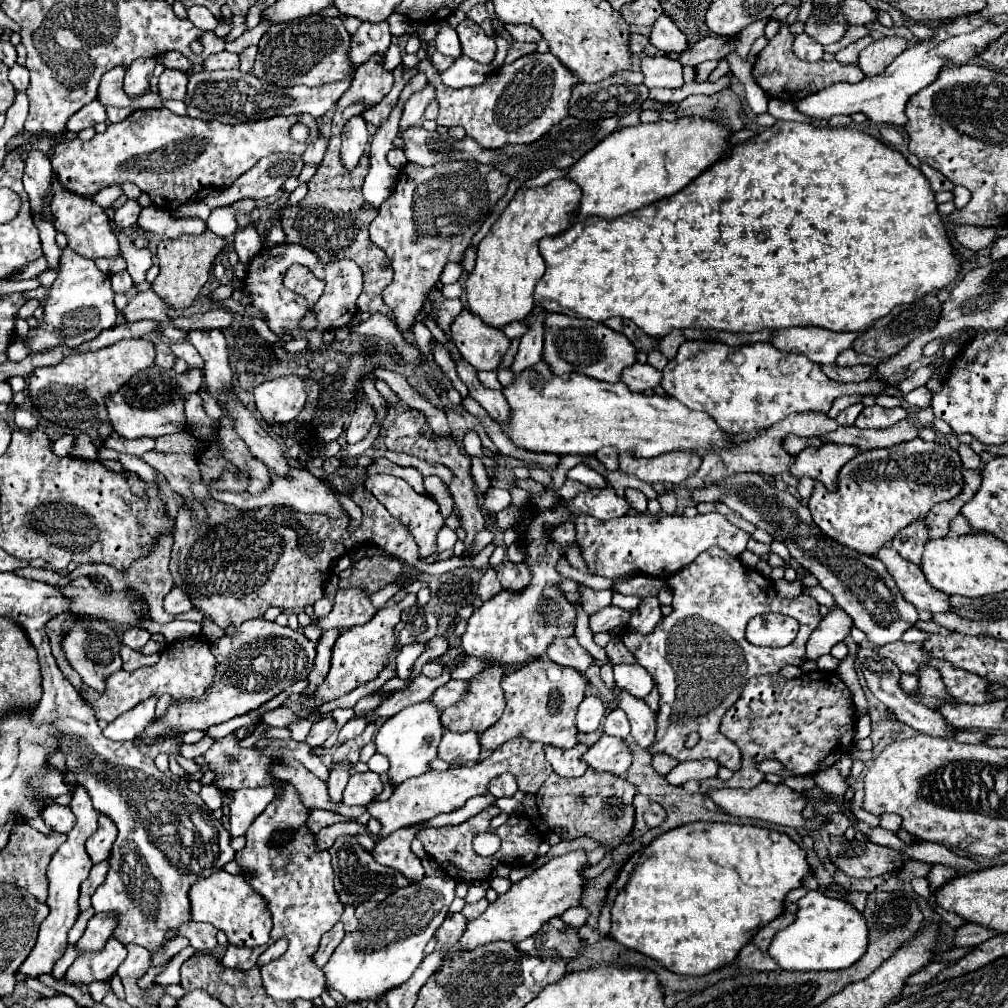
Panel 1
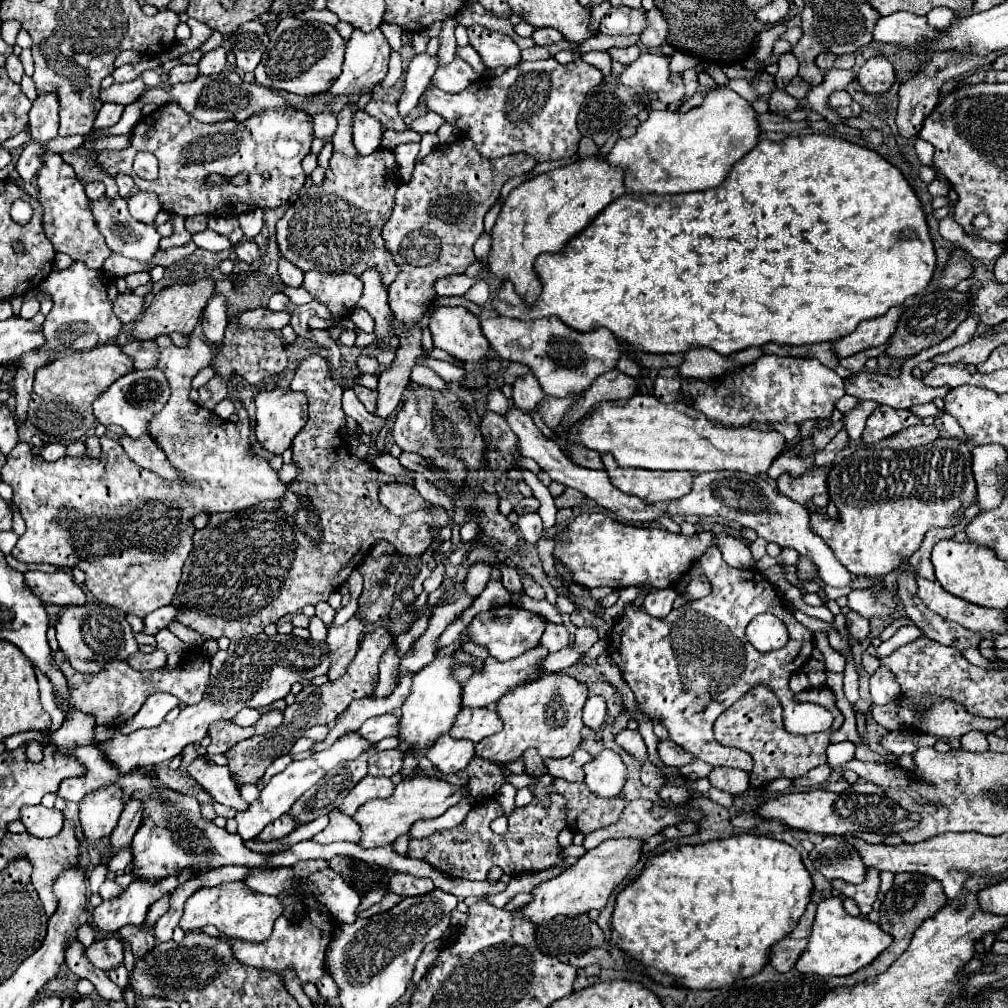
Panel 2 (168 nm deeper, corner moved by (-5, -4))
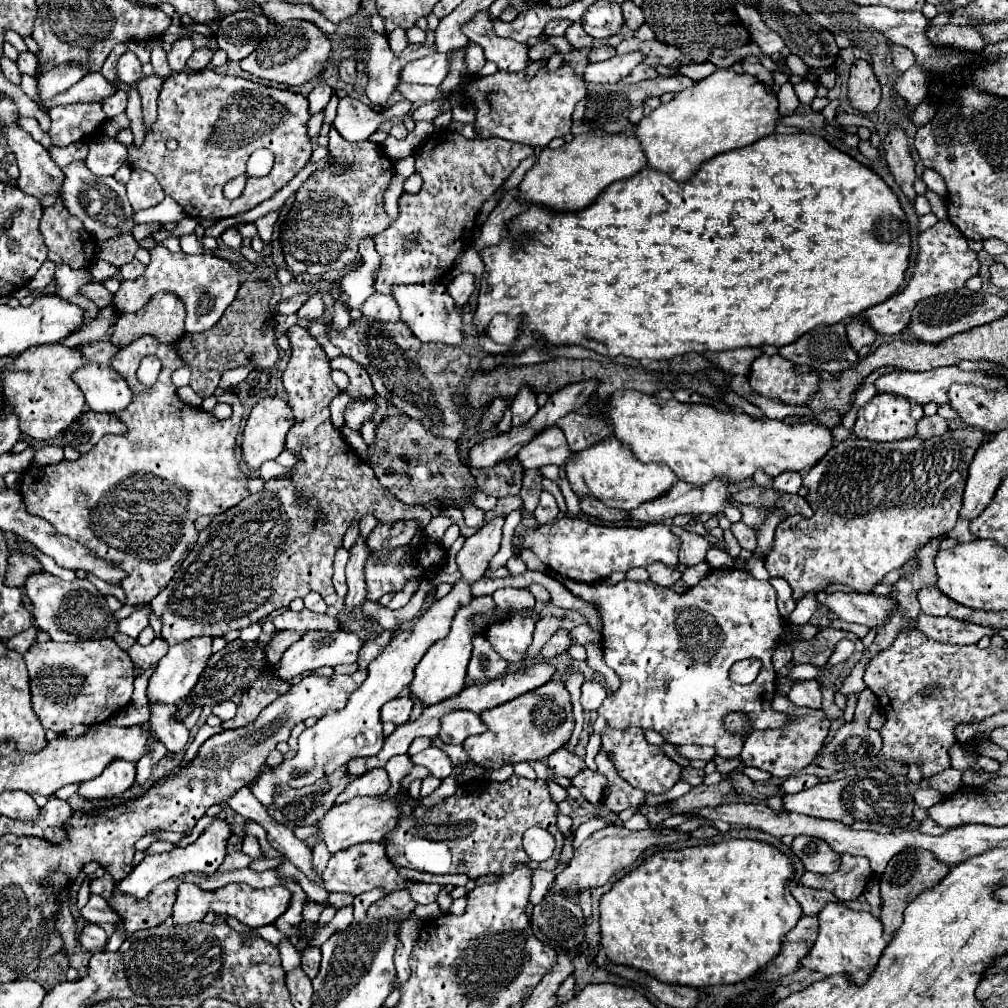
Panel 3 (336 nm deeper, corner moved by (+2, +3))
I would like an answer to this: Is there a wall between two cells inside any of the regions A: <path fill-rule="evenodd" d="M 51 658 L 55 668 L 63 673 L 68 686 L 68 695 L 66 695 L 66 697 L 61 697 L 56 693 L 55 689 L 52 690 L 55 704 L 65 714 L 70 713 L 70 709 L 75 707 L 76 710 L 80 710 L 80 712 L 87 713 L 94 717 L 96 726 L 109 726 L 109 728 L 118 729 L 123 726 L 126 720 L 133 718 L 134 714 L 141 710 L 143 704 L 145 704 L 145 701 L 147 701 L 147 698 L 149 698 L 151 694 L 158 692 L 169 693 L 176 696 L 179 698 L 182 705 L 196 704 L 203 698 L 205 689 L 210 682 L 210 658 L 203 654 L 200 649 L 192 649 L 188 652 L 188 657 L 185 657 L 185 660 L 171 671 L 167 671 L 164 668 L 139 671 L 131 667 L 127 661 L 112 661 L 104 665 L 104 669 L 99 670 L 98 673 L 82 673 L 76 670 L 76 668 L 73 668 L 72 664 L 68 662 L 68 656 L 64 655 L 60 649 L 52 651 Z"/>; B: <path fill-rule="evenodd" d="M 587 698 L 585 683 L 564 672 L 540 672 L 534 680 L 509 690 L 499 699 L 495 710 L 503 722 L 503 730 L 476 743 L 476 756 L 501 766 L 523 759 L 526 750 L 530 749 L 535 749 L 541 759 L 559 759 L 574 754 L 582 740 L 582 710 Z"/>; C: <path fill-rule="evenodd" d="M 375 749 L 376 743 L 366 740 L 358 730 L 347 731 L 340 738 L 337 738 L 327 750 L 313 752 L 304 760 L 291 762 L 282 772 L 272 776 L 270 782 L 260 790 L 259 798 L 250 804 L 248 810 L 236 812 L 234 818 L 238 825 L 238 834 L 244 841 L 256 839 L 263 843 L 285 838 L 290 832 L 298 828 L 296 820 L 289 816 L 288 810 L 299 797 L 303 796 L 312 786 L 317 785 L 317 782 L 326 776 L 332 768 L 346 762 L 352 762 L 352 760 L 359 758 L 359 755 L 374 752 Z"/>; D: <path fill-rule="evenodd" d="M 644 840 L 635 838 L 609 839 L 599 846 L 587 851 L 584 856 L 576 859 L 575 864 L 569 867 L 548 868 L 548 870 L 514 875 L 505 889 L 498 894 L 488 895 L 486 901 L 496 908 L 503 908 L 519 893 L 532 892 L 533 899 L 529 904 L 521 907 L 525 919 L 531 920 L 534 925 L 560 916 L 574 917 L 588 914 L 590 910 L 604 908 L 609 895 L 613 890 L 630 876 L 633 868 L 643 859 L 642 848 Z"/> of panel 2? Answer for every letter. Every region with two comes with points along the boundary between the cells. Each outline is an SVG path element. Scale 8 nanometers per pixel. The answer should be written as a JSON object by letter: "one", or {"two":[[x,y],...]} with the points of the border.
{"A":"one","B":"one","C":{"two":[[287,812],[285,811],[271,821],[256,838]]},"D":{"two":[[560,872],[554,877],[542,881],[532,891]]}}

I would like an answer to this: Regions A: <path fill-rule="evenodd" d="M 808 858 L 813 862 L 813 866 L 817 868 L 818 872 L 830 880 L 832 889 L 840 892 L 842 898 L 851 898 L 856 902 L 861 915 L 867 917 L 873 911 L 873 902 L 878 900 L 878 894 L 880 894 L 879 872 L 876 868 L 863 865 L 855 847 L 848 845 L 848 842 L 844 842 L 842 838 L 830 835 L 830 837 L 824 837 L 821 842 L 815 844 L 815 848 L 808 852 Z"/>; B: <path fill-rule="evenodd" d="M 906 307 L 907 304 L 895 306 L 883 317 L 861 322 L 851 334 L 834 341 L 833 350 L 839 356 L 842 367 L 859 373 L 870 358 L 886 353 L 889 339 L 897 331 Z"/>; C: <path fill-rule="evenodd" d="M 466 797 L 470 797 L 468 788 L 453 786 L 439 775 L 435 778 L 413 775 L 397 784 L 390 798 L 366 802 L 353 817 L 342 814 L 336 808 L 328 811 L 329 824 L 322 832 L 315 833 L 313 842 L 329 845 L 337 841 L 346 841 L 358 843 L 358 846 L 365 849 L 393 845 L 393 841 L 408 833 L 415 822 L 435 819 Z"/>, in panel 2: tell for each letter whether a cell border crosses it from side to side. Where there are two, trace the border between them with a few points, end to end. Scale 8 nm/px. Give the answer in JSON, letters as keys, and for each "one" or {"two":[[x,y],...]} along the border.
{"A":{"two":[[866,867],[865,876],[857,883],[850,883],[840,878],[830,880]]},"B":{"two":[[886,346],[882,344],[866,347],[856,353],[840,358]]},"C":{"two":[[353,817],[360,829],[358,843]]}}

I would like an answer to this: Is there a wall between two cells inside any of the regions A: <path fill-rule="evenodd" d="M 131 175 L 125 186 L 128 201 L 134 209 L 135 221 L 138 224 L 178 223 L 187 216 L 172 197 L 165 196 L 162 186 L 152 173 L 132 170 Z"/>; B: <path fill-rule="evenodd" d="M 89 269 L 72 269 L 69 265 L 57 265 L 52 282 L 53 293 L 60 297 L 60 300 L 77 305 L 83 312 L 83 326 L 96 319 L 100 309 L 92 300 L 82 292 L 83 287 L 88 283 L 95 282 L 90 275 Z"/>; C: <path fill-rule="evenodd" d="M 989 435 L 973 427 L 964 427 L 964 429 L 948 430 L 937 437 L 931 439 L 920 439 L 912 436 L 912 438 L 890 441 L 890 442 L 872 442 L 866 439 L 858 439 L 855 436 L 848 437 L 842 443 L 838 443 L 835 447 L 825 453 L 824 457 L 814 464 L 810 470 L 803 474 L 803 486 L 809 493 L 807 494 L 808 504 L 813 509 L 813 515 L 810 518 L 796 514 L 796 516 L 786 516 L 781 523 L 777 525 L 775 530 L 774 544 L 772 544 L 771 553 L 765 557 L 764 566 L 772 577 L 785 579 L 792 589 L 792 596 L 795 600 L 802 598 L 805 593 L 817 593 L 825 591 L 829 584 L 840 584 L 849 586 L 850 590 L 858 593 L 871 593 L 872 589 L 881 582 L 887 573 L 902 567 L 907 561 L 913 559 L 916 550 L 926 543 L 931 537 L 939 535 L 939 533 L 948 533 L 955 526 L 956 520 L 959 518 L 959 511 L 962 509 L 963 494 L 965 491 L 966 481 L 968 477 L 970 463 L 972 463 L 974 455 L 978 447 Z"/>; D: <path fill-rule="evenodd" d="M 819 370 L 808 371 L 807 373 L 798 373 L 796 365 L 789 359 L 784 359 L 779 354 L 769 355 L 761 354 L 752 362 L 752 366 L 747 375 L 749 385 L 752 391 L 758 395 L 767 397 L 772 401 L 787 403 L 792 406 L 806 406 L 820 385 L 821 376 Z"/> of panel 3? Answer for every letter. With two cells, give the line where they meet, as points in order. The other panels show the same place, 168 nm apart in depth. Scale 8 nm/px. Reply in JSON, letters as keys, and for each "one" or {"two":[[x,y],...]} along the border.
{"A":{"two":[[165,197],[156,204],[135,212]]},"B":"one","C":"one","D":"one"}

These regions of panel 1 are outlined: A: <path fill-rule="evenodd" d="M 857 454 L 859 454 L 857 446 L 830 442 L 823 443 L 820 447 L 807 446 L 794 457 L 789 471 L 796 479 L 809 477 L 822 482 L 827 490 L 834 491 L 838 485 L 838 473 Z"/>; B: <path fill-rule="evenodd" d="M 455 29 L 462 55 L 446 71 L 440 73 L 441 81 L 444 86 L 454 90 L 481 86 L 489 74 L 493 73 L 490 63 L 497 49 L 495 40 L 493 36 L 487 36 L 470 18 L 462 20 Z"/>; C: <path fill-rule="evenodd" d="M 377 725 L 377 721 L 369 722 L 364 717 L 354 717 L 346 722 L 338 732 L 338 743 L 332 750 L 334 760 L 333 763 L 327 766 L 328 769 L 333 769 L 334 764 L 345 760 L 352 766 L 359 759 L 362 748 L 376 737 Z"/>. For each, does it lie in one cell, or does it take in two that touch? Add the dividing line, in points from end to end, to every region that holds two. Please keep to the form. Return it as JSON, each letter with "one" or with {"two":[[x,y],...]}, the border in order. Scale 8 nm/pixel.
{"A":"one","B":{"two":[[462,55],[481,63],[489,64]]},"C":{"two":[[369,722],[355,737],[337,745]]}}

